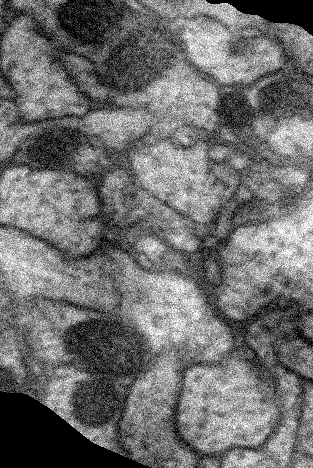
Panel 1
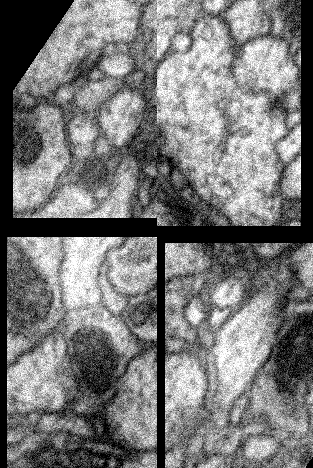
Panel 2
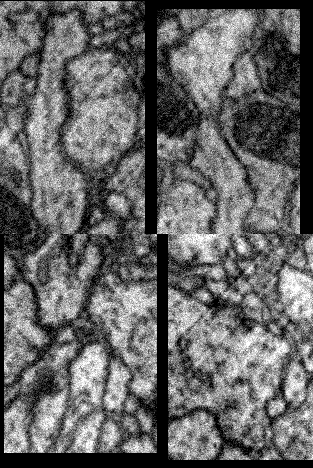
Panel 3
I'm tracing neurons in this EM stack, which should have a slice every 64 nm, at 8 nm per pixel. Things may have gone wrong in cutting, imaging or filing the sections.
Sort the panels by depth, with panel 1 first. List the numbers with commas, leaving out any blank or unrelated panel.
1, 3, 2

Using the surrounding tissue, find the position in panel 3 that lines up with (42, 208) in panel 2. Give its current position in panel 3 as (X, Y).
(290, 190)

